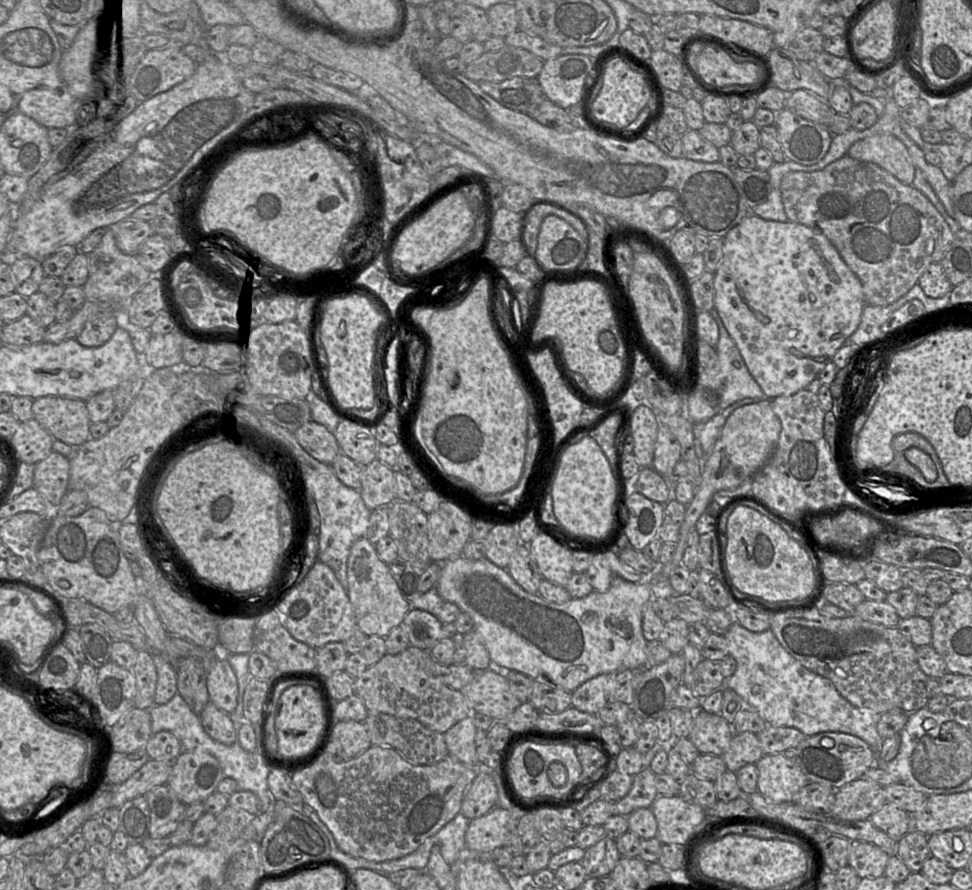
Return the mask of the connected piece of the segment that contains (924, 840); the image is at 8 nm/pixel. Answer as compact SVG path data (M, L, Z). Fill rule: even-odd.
M909 831L898 840L896 856L913 872L920 872L924 862L932 857L928 837L917 831Z

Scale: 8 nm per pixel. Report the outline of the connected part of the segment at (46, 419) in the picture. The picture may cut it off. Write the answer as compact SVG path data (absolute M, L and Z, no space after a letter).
M41 397L33 401L33 419L47 430L54 440L59 440L73 447L80 447L89 440L91 424L85 402L61 397Z

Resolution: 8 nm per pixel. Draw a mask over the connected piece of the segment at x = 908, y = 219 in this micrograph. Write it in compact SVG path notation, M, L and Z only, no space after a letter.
M847 155L824 169L786 174L780 185L787 221L822 233L860 279L866 304L888 305L906 294L927 267L941 262L955 234L930 200L875 163Z

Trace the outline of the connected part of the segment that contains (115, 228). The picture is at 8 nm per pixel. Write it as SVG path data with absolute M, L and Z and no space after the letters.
M132 216L123 219L122 221L110 226L110 227L103 227L107 229L111 229L115 240L116 244L119 247L119 249L129 255L136 255L139 247L141 244L152 234L154 234L149 222L141 220L141 219L135 219Z

